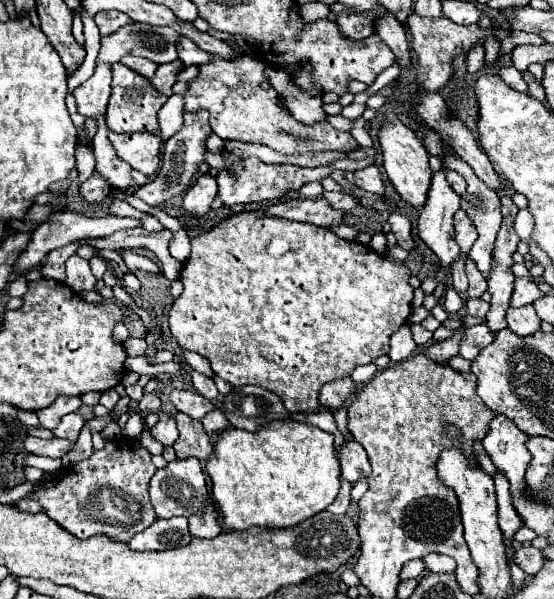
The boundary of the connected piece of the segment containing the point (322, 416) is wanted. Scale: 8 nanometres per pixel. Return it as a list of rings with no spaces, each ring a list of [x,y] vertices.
[[[322,410],[318,413],[290,413],[291,419],[295,421],[305,422],[308,425],[316,425],[320,429],[332,433],[334,435],[334,447],[337,452],[340,452],[342,445],[344,445],[344,437],[339,431],[333,412],[330,410]]]

